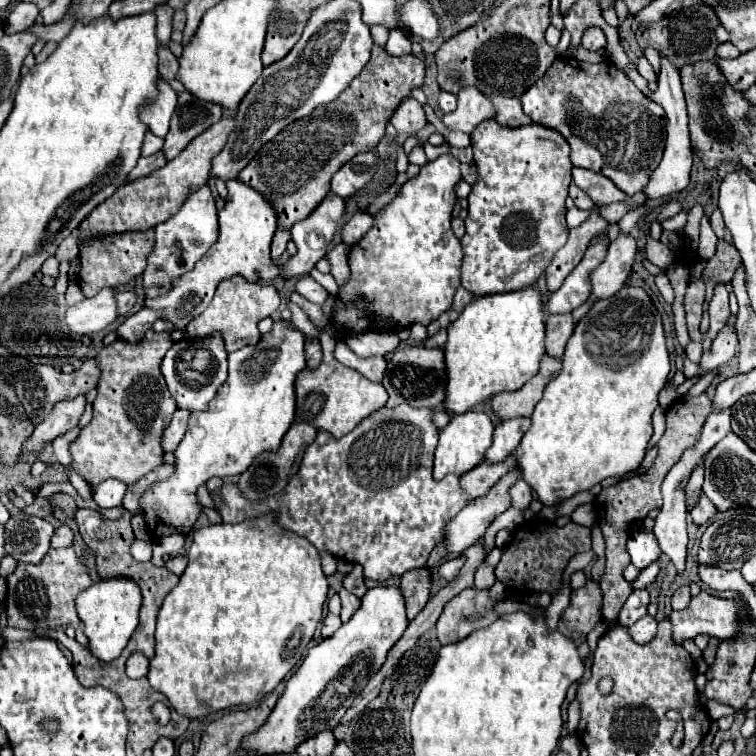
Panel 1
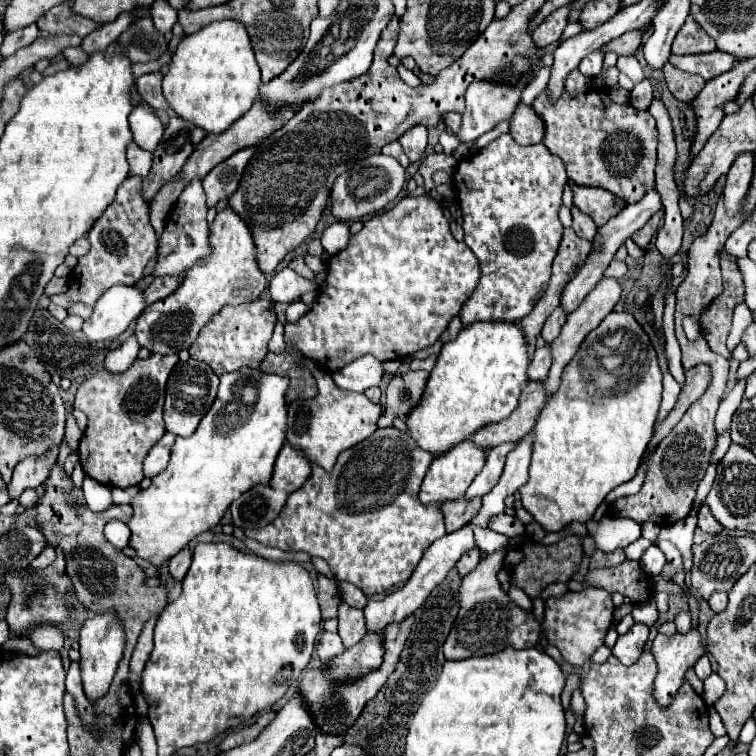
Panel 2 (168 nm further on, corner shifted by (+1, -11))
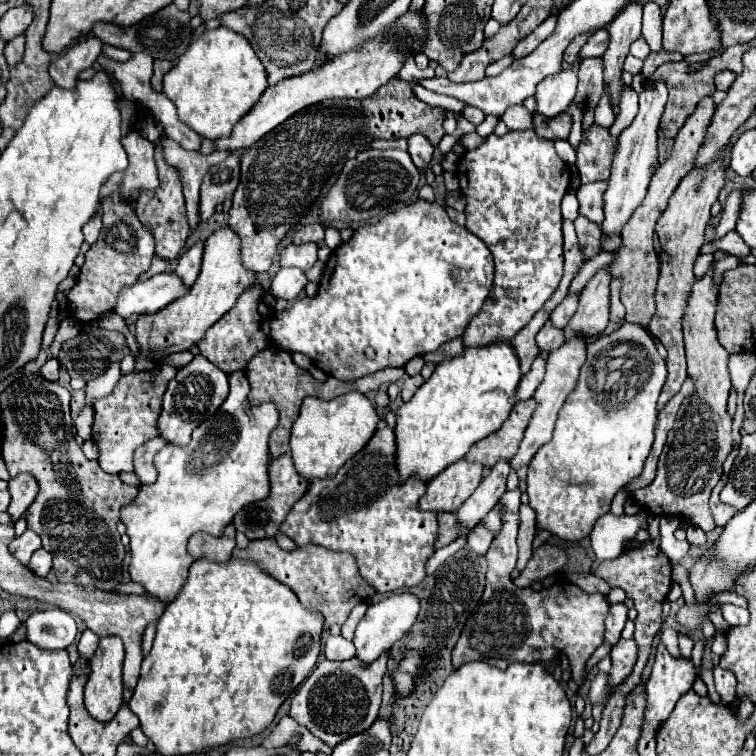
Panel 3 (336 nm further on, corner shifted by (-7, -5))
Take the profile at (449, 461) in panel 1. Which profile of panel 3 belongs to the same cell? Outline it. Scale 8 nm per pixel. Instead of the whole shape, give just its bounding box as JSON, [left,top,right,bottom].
[420,459,482,513]

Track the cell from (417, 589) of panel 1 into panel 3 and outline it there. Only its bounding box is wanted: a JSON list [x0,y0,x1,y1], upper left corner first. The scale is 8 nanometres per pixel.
[290,651,388,747]

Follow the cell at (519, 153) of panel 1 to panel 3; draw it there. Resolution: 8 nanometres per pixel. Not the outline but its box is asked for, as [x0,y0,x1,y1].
[458,131,570,349]

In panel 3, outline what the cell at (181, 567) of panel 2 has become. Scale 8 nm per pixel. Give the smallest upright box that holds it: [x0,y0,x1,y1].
[188,525,236,563]

